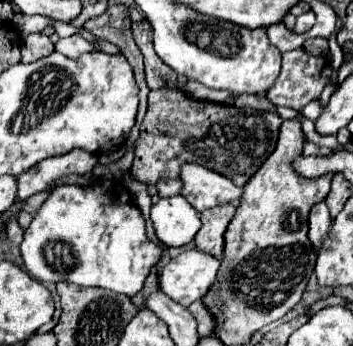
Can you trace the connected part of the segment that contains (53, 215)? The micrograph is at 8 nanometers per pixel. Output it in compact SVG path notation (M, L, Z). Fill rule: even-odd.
M102 180L94 186L56 186L24 232L20 244L22 260L30 276L40 282L74 282L78 286L98 286L134 296L142 290L150 268L162 256L160 248L146 238L144 226L142 212L132 206L130 192L120 180Z

